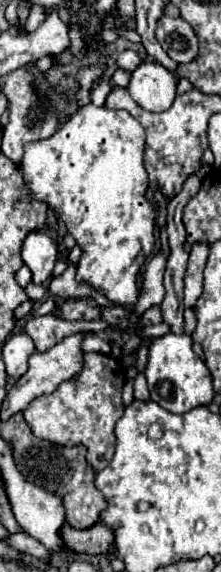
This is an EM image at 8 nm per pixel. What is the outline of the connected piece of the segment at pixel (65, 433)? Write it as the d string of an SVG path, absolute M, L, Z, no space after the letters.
M90 352L90 354L82 354L82 370L80 374L76 374L72 380L62 382L54 392L50 392L48 396L40 396L36 398L26 410L24 410L24 418L28 422L28 426L32 428L32 432L38 438L50 440L54 444L60 446L76 446L76 444L84 444L88 454L86 460L94 470L102 470L108 466L108 462L114 456L114 426L116 422L122 418L124 414L124 406L122 406L122 386L124 386L124 374L126 374L126 366L116 360L110 358L108 354L98 354L98 352Z

